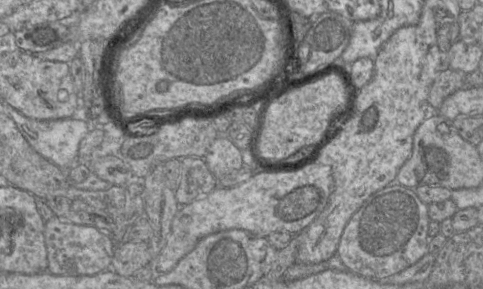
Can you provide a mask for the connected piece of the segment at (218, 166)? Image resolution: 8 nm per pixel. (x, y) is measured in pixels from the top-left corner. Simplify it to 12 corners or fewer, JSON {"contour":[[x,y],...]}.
{"contour":[[226,135],[204,160],[216,179],[243,167],[242,151]]}

